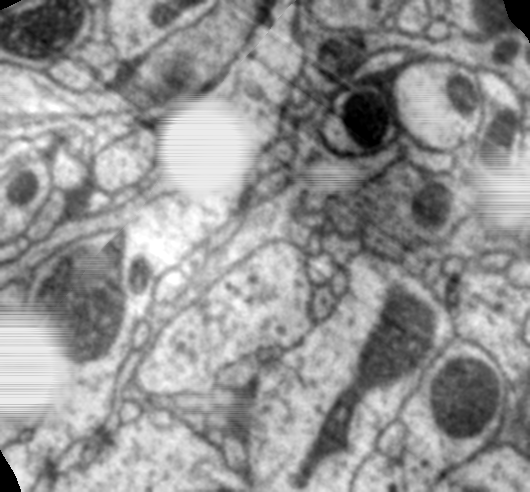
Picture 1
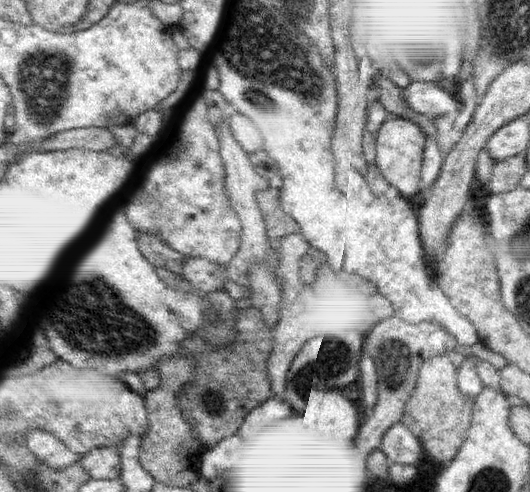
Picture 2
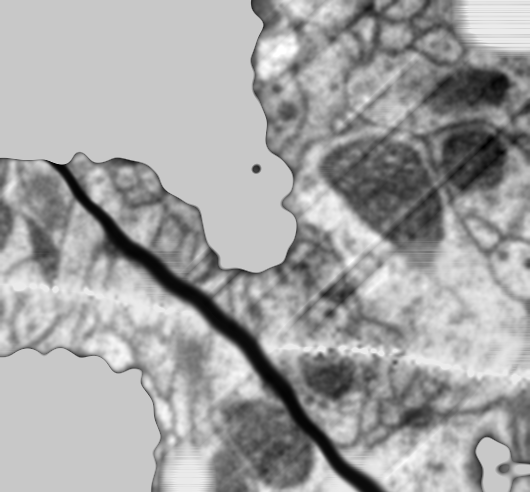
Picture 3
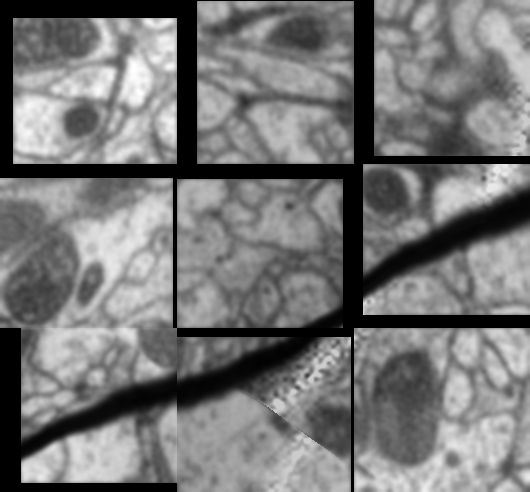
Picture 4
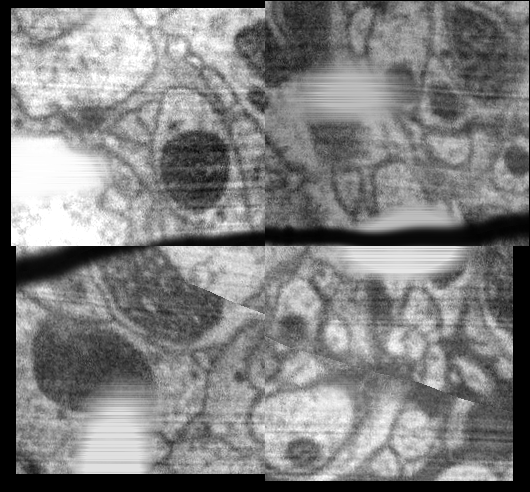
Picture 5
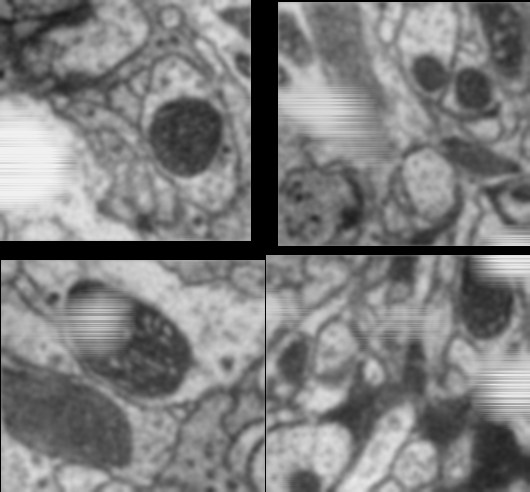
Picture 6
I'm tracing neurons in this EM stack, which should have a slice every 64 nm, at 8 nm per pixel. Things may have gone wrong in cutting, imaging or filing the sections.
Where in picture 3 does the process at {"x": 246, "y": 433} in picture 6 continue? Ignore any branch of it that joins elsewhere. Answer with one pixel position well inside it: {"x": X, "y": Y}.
{"x": 273, "y": 54}

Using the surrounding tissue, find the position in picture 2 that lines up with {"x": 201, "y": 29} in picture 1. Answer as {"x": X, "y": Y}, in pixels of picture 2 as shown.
{"x": 487, "y": 279}

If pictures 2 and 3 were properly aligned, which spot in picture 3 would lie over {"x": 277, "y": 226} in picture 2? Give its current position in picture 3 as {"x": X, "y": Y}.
{"x": 214, "y": 289}

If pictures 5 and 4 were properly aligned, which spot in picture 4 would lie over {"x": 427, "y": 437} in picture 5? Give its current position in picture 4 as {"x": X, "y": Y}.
{"x": 487, "y": 101}

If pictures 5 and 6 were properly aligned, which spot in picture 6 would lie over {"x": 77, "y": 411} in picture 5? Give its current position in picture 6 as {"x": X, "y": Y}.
{"x": 47, "y": 455}

